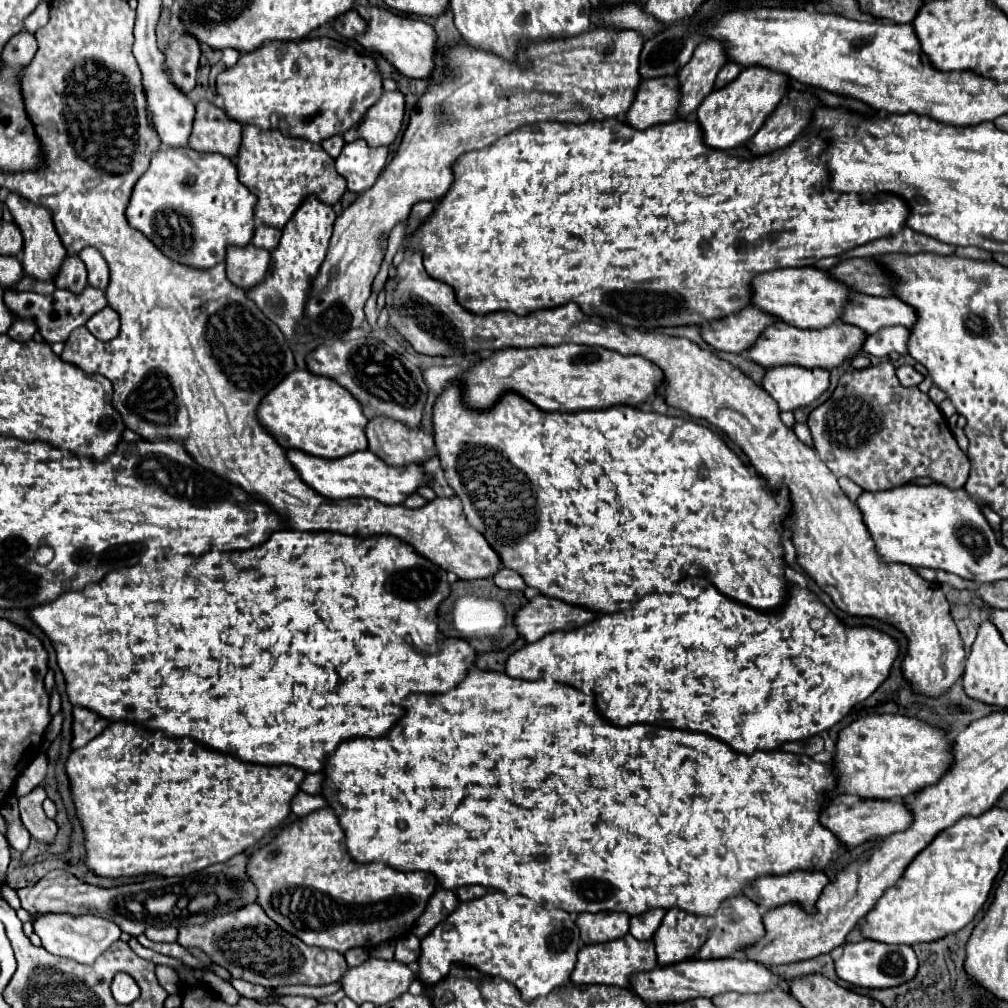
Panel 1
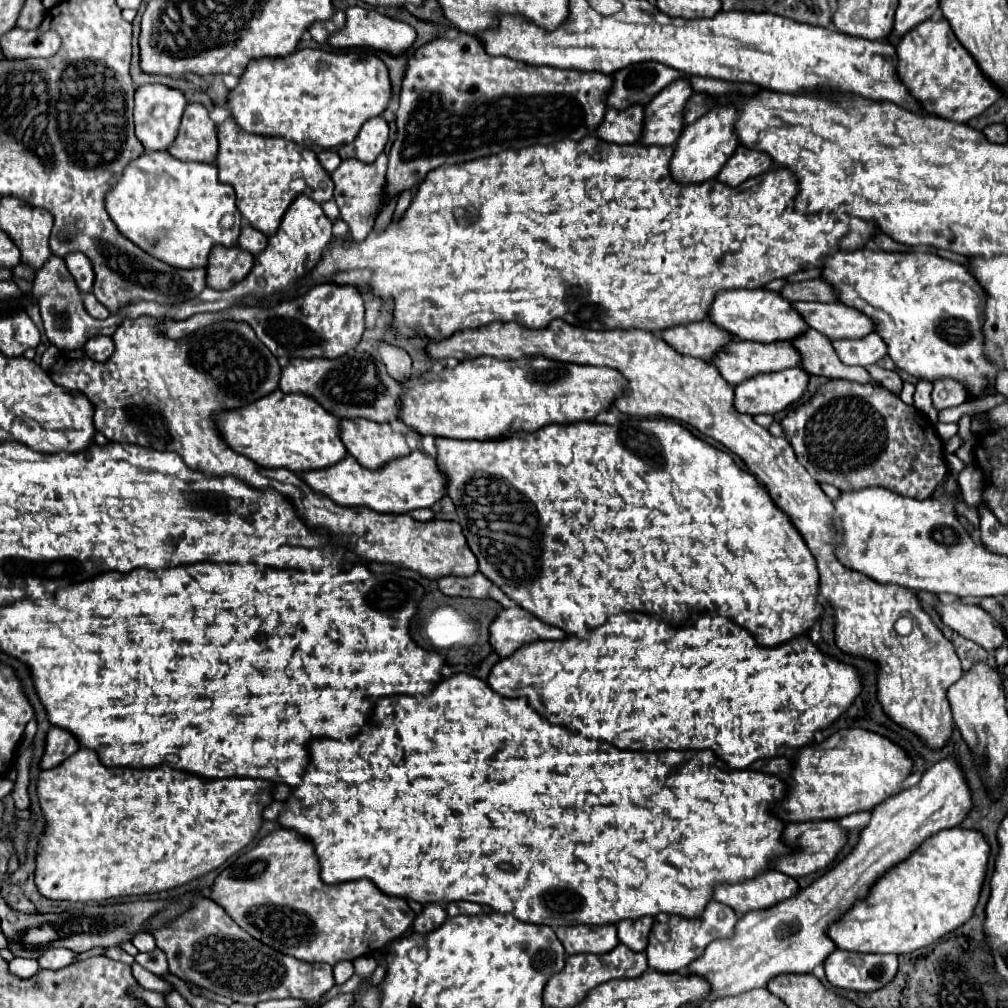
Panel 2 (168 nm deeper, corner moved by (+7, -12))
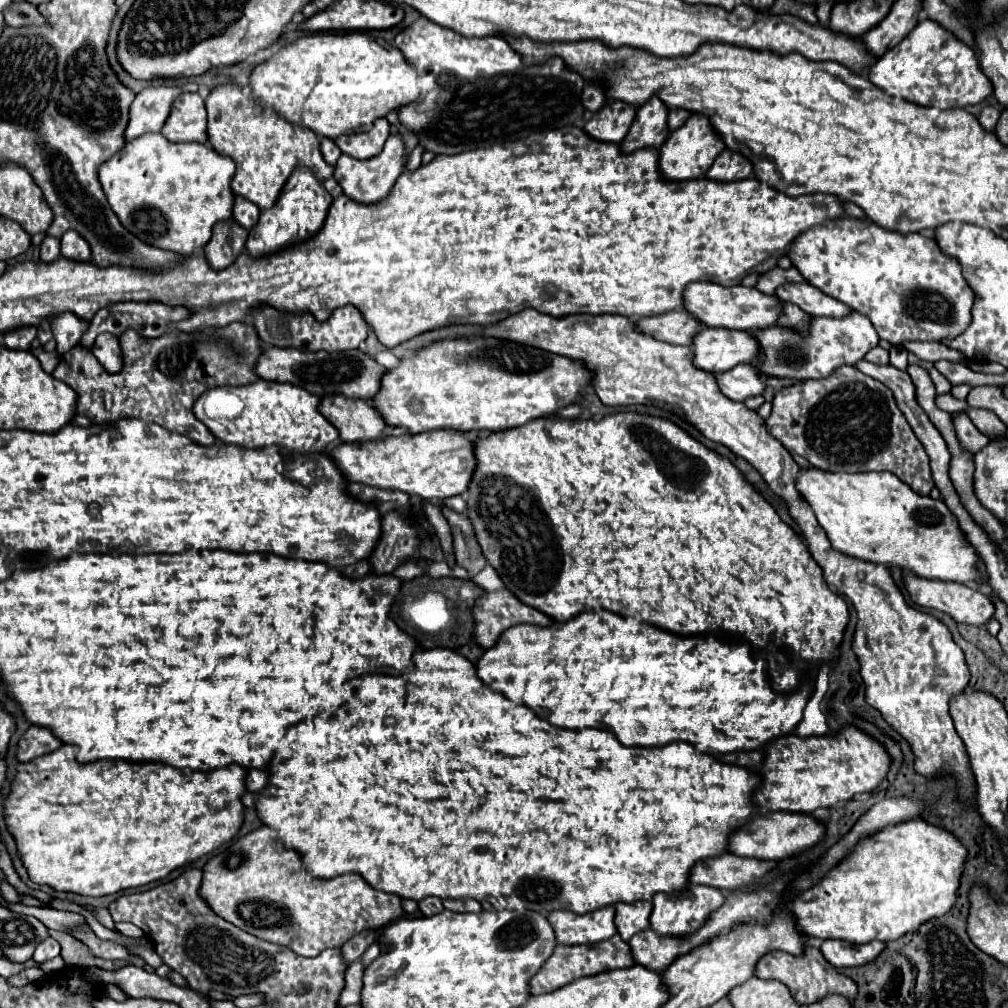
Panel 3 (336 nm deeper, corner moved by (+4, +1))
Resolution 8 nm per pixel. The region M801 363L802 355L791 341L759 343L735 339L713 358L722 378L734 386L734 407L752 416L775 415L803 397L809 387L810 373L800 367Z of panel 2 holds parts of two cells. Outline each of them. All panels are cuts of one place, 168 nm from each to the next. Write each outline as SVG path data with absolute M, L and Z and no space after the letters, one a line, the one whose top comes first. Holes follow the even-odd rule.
M735 339L722 351L717 352L717 356L713 358L713 364L718 368L722 378L732 386L740 385L759 373L776 373L776 371L800 367L801 363L802 355L791 341L759 343L759 341Z
M802 367L789 368L776 373L759 373L734 386L734 407L738 412L752 416L775 415L803 397L809 387L810 373Z

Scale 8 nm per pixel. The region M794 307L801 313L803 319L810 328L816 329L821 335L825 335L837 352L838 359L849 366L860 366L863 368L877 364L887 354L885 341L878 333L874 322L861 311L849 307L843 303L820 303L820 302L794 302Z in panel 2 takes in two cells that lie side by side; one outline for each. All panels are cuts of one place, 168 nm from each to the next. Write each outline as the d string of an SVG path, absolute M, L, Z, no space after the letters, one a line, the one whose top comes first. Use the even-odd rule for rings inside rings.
M794 302L810 328L827 339L859 339L876 332L874 322L861 311L843 303Z
M876 332L869 333L866 337L859 339L840 339L832 341L834 351L838 359L849 366L860 366L863 368L877 364L887 354L885 341Z

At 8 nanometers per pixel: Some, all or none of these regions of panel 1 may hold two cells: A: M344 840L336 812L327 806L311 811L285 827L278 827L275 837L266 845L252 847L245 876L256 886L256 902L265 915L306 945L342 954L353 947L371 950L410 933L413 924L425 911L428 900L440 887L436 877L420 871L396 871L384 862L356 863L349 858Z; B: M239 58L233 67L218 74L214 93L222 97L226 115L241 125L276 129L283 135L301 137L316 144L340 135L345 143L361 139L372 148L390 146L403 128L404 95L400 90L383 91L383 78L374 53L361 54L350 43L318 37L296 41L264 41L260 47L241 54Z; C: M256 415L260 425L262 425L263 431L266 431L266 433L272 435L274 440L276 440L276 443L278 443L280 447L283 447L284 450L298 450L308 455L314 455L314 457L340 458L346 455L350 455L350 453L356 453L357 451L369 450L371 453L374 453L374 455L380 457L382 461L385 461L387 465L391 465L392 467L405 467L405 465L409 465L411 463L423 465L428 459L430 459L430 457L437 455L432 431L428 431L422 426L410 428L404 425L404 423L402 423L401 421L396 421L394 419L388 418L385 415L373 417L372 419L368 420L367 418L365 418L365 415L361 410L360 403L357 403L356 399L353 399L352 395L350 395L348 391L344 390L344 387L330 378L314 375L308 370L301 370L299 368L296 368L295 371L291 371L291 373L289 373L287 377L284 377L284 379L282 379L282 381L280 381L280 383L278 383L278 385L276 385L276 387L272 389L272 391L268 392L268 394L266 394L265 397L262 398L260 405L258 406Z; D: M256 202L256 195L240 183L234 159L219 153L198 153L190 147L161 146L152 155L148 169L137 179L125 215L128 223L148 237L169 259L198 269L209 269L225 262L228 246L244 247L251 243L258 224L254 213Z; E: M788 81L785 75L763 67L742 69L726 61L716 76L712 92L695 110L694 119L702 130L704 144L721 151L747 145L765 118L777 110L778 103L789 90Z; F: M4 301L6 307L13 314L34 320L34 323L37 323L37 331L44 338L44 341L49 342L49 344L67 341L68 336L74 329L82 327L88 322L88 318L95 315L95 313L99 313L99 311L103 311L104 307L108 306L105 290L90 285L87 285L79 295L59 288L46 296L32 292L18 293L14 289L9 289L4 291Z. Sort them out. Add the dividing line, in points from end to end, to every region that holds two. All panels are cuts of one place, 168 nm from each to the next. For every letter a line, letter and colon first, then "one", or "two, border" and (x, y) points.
A: one
B: two, border (383, 91), (379, 99), (361, 119), (343, 135)
C: two, border (368, 420), (364, 427), (367, 449)
D: one
E: two, border (742, 69), (723, 86), (713, 90)
F: one

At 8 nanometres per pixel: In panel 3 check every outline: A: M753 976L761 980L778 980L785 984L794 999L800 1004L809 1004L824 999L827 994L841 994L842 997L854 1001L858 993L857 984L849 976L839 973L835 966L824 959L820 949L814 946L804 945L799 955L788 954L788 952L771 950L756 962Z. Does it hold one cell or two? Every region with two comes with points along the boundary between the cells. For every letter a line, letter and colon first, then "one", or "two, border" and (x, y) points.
A: one

